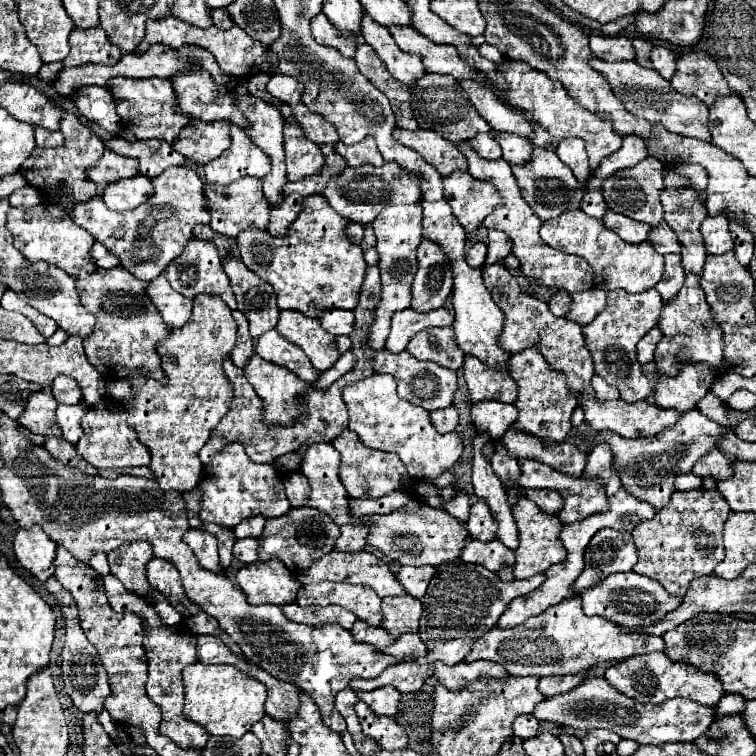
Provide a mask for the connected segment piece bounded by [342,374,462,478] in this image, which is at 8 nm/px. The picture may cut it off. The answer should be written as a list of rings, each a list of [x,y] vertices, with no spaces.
[[[374,374],[358,384],[346,386],[342,390],[342,398],[350,412],[350,430],[356,432],[368,448],[398,454],[410,476],[436,478],[450,470],[462,454],[460,436],[456,432],[436,432],[426,410],[410,406],[396,394],[396,380],[390,374]]]

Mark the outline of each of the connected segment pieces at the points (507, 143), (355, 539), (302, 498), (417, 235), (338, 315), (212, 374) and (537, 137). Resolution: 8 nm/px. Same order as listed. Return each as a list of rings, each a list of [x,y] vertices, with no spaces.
[[[502,134],[500,146],[504,150],[504,160],[508,164],[526,164],[532,158],[532,144],[526,138],[514,134]]]
[[[344,524],[340,530],[340,538],[336,542],[336,550],[342,552],[360,552],[366,546],[366,534],[370,534],[370,526],[362,524]]]
[[[292,472],[292,474],[284,480],[284,486],[286,486],[286,496],[288,496],[288,500],[290,500],[290,504],[292,504],[294,508],[306,506],[308,496],[310,496],[310,482],[304,478],[304,474]]]
[[[408,204],[408,206],[390,206],[382,214],[376,216],[372,222],[374,234],[378,238],[376,250],[380,254],[380,274],[382,274],[382,300],[376,308],[376,322],[370,328],[370,348],[382,350],[386,336],[390,334],[390,318],[398,310],[406,310],[410,306],[410,286],[414,280],[414,274],[418,270],[416,250],[422,242],[422,206]]]
[[[326,310],[320,316],[320,322],[332,334],[350,334],[354,330],[354,310]]]
[[[198,294],[194,298],[192,320],[184,328],[174,328],[158,344],[158,352],[162,356],[162,368],[166,370],[168,384],[162,386],[158,382],[150,382],[150,378],[144,378],[136,372],[128,376],[128,382],[132,384],[134,390],[134,400],[130,404],[124,404],[128,412],[128,422],[138,432],[138,440],[150,448],[152,454],[150,470],[158,476],[158,484],[162,490],[186,492],[198,486],[200,472],[202,472],[202,462],[198,458],[198,452],[208,442],[208,436],[212,434],[214,426],[218,426],[218,422],[222,420],[222,416],[226,414],[234,398],[234,392],[230,390],[230,380],[222,370],[222,362],[232,354],[234,346],[236,346],[236,322],[226,302],[222,302],[222,298],[218,296]]]
[[[534,122],[534,136],[532,136],[532,144],[534,146],[548,146],[548,144],[552,144],[552,146],[556,146],[558,144],[558,140],[556,138],[552,138],[542,126],[538,126],[536,122]]]

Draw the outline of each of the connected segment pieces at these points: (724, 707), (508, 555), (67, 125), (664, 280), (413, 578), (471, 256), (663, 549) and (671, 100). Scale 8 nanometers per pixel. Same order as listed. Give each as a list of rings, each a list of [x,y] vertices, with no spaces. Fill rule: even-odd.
[[[726,694],[720,704],[716,706],[716,718],[718,716],[726,716],[726,714],[738,714],[746,708],[746,702],[742,702],[742,696],[740,694]]]
[[[470,540],[460,554],[460,560],[480,564],[492,572],[498,572],[502,570],[502,566],[514,566],[514,552],[502,546],[502,542],[498,540],[492,542]]]
[[[64,110],[62,112],[62,126],[60,126],[62,134],[64,134],[64,144],[56,146],[56,148],[34,148],[34,154],[30,154],[30,158],[26,158],[26,162],[22,164],[22,174],[26,180],[30,180],[34,186],[38,188],[50,188],[52,194],[56,196],[64,196],[66,200],[70,200],[72,204],[78,202],[88,202],[90,198],[96,198],[96,184],[90,182],[90,178],[86,178],[86,170],[90,166],[94,166],[102,154],[104,154],[104,142],[98,138],[98,134],[94,130],[90,130],[74,112]]]
[[[666,254],[664,274],[654,288],[660,292],[664,302],[670,302],[674,300],[674,294],[678,294],[678,290],[682,288],[682,282],[684,282],[684,270],[680,264],[680,254]]]
[[[402,566],[400,572],[396,574],[398,582],[406,588],[406,592],[414,598],[422,598],[424,592],[426,592],[426,586],[430,582],[430,578],[434,576],[434,568],[432,566],[420,566],[420,568],[414,568],[414,566]]]
[[[476,242],[476,244],[468,250],[468,254],[466,254],[466,262],[468,262],[472,268],[482,268],[484,258],[486,258],[486,244],[484,244],[484,242]]]
[[[718,490],[676,492],[666,508],[660,508],[652,520],[640,522],[634,530],[638,564],[634,572],[658,580],[670,594],[684,596],[690,582],[698,576],[712,574],[724,558],[722,526],[730,508]]]
[[[596,56],[592,58],[592,68],[596,68],[598,72],[602,72],[614,94],[622,100],[624,108],[638,116],[638,118],[646,118],[652,126],[660,124],[664,126],[668,132],[680,134],[680,136],[690,136],[690,138],[698,138],[698,140],[710,140],[710,130],[708,130],[708,108],[698,102],[698,98],[692,96],[684,96],[680,92],[676,92],[668,80],[660,78],[660,74],[654,68],[642,68],[636,62],[602,62]]]

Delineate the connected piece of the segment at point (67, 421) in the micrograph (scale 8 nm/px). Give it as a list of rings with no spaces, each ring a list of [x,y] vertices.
[[[60,404],[56,410],[56,422],[62,430],[62,438],[70,444],[76,444],[78,438],[82,436],[82,428],[80,428],[80,418],[86,414],[86,406],[82,404],[74,404],[74,406],[66,406]]]

